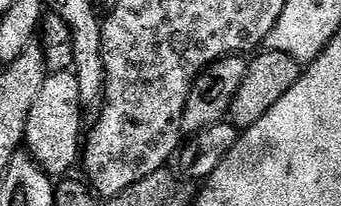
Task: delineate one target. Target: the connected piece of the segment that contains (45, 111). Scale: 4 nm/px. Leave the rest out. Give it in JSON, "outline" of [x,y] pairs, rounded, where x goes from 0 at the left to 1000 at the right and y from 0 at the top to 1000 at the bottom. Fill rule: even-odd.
{"outline":[[[211,345],[135,364],[126,437],[114,437],[114,476],[103,476],[103,515],[91,515],[91,553],[79,573],[70,714],[82,752],[94,757],[147,859],[199,859],[211,840],[202,830],[223,796],[229,811],[232,762],[243,738],[238,558],[243,529],[232,476],[232,398]]]}

